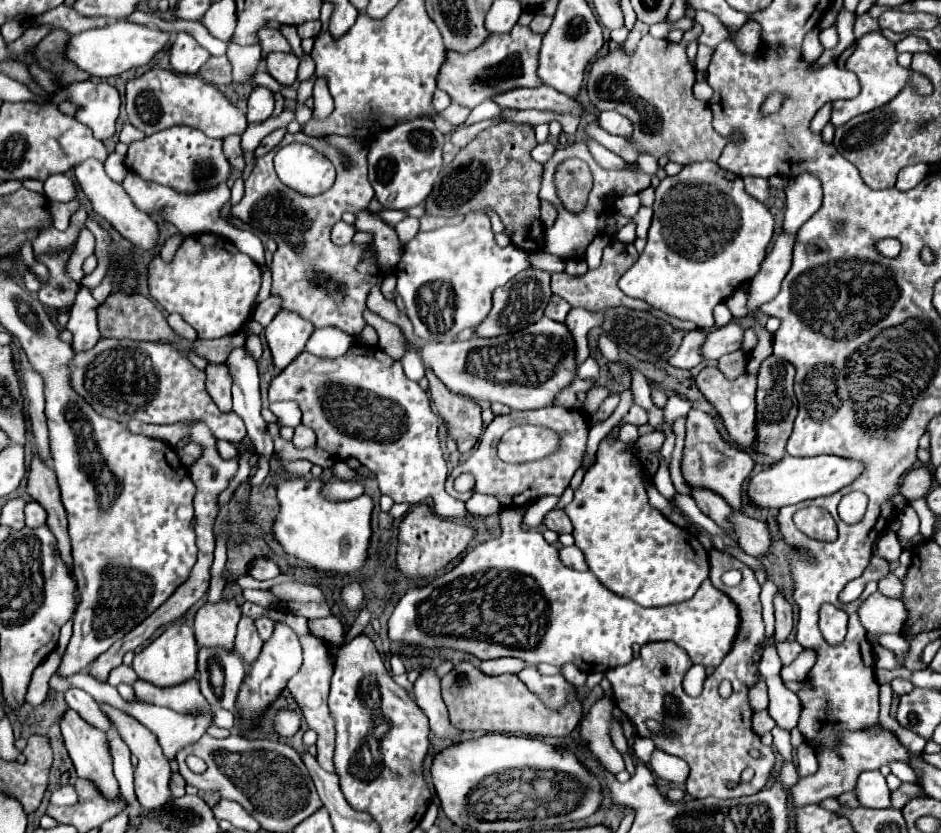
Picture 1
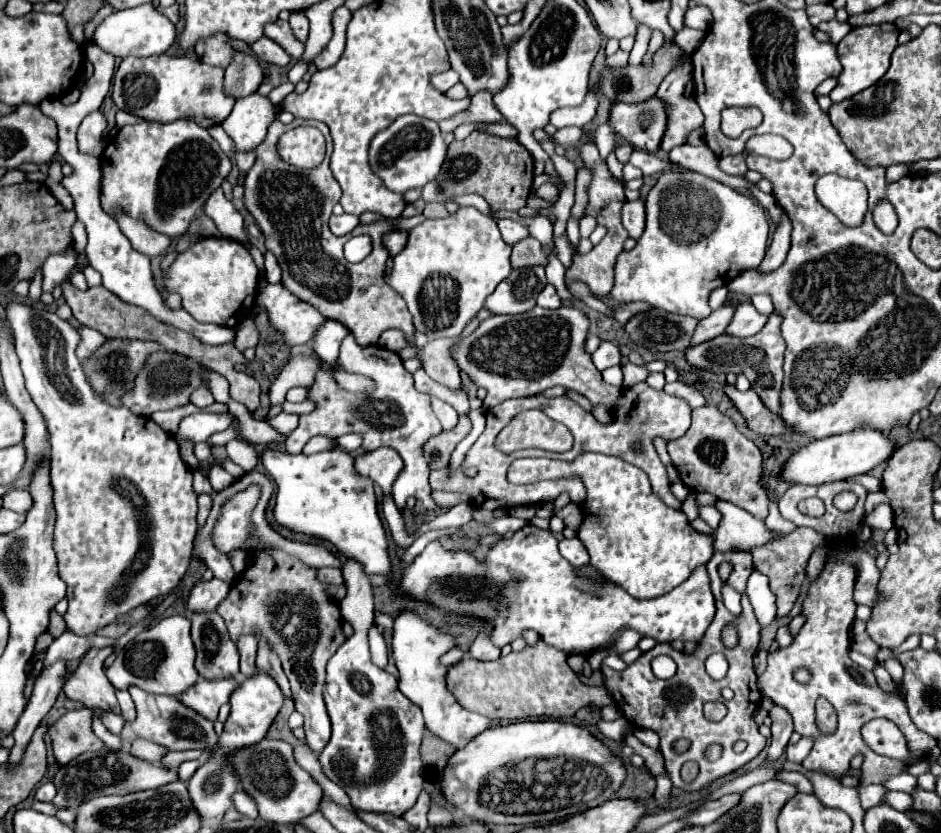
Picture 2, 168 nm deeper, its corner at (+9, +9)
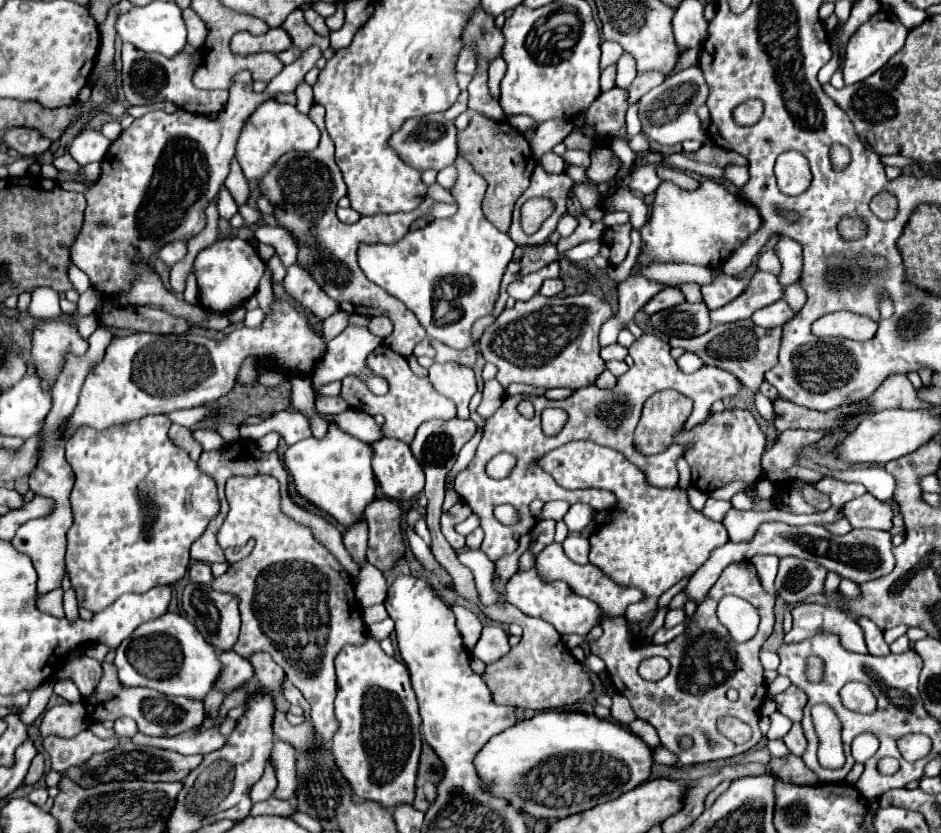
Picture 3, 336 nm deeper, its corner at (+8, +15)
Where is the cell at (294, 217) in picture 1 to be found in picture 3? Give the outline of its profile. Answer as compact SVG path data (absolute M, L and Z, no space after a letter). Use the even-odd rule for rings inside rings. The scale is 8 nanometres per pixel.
M313 105L309 111L309 117L319 125L321 129L321 143L311 153L297 153L289 151L269 169L269 173L259 181L259 193L273 205L273 217L279 227L287 229L297 247L297 265L301 265L315 281L317 285L339 303L341 311L345 313L357 313L367 317L385 315L395 325L393 335L385 341L395 353L401 353L403 357L409 357L413 353L413 347L425 339L425 329L421 329L421 323L409 311L401 301L397 301L393 295L385 293L375 283L367 281L365 273L361 271L357 263L357 247L361 243L385 243L393 245L395 241L401 241L405 233L409 231L409 225L423 217L429 207L433 205L433 199L425 199L417 209L409 213L376 214L361 216L353 224L341 223L335 217L335 207L341 197L345 197L347 185L341 177L341 171L333 159L333 141L323 125L325 109L321 105ZM357 245L357 247L355 247Z

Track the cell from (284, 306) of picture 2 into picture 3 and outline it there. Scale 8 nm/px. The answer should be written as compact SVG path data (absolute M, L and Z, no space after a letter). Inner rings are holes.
M293 265L287 269L283 287L305 311L313 313L319 321L325 321L327 317L331 317L333 313L339 311L337 303L331 297L325 297L325 293L321 293L319 285L299 265Z

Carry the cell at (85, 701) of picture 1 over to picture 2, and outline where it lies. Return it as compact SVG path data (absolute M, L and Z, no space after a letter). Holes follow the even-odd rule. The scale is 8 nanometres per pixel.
M100 711L100 715L102 715L102 721L104 721L104 725L108 727L108 731L112 731L114 735L120 735L120 733L122 733L122 729L124 729L124 725L126 725L126 721L122 719L122 715L104 713L104 711Z

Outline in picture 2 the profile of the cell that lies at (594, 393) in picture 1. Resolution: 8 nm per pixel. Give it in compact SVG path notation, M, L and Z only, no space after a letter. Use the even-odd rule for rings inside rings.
M616 365L616 367L608 367L602 371L602 377L606 383L614 385L614 387L622 387L622 381L624 381L624 375L622 375L622 369Z

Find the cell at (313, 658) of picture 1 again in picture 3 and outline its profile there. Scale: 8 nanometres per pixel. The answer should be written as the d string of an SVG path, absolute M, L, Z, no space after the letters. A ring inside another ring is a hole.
M269 475L231 477L225 485L229 513L217 533L217 543L239 545L255 539L253 551L229 565L227 573L213 581L213 589L231 593L239 599L241 633L233 651L249 657L253 651L269 651L277 665L283 667L289 681L303 693L311 705L311 723L323 741L331 741L337 731L333 699L337 693L333 659L347 643L365 639L361 605L355 599L349 573L317 543L309 529L285 517L279 509L279 485ZM315 641L325 641L319 669L311 673Z

